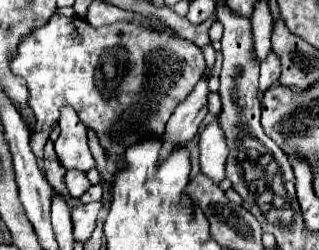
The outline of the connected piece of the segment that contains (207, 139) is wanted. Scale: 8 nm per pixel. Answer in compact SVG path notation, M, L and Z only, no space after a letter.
M219 121L209 123L201 135L199 135L199 149L201 149L201 171L221 183L225 179L225 155L227 155L227 145L225 137L221 133Z

